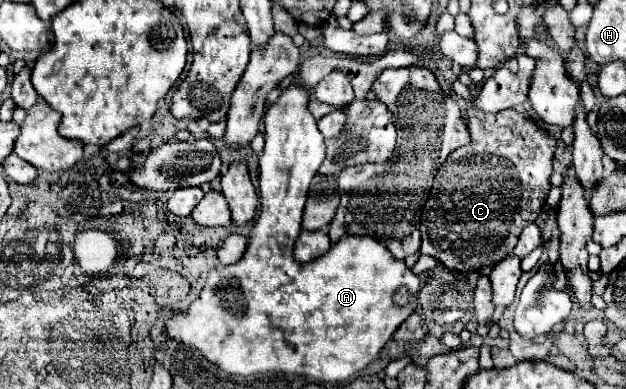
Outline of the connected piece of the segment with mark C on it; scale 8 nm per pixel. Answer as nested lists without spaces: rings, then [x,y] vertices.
[[[475,108],[467,110],[467,128],[471,142],[457,148],[437,168],[431,178],[425,178],[425,206],[421,206],[421,254],[437,258],[449,270],[479,270],[507,258],[517,246],[521,230],[539,218],[547,194],[551,190],[549,176],[557,140],[515,110],[499,114],[481,114]]]

